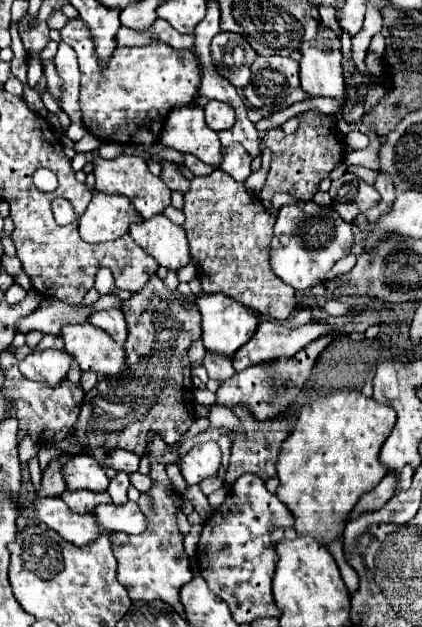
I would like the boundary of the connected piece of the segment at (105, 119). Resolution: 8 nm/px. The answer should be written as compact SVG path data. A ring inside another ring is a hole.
M80 19L68 21L60 33L62 41L76 51L80 63L82 123L102 141L122 145L156 143L170 109L192 103L198 93L200 63L188 49L178 51L160 41L146 47L116 47L112 61L108 65L100 65L92 49L92 39L84 33L84 23Z

